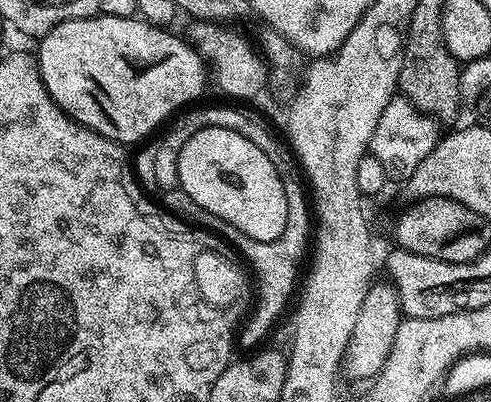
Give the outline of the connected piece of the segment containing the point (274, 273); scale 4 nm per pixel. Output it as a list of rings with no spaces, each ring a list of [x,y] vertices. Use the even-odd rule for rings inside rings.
[[[288,169],[282,171],[284,193],[288,197],[288,221],[284,221],[284,233],[280,233],[276,241],[242,243],[242,248],[237,250],[241,258],[246,258],[250,262],[249,270],[252,275],[252,270],[254,270],[253,278],[256,280],[256,298],[253,300],[252,310],[236,335],[237,346],[250,347],[246,349],[254,349],[261,344],[258,342],[269,333],[270,326],[281,317],[282,310],[285,309],[290,294],[293,291],[295,294],[296,284],[300,279],[298,262],[302,259],[302,246],[305,245],[306,239],[308,243],[308,236],[312,231],[312,215],[308,210],[308,199],[298,199],[298,194],[304,191],[304,187],[303,184],[298,183],[299,172],[295,171],[288,171]],[[256,278],[258,278],[258,283]],[[294,282],[296,282],[295,287]]]

